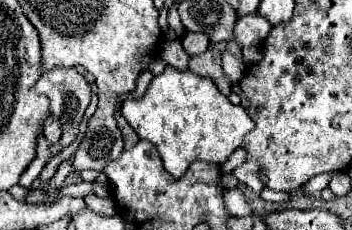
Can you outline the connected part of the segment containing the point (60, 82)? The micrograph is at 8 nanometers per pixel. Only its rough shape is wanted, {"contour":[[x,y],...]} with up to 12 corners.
{"contour":[[77,69],[45,71],[35,87],[65,123],[61,145],[77,139],[91,85]]}

